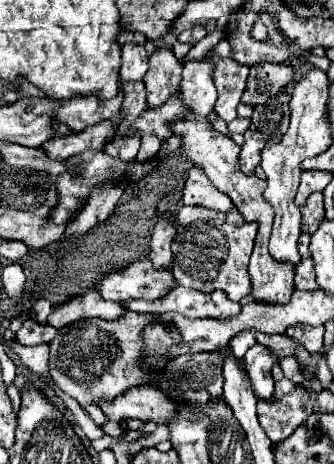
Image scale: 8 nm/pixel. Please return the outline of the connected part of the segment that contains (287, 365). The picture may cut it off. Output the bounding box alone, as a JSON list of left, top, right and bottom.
[278,357,300,379]

